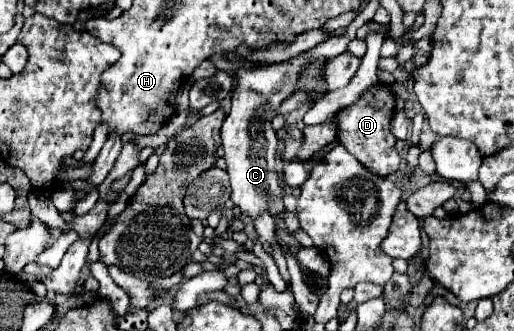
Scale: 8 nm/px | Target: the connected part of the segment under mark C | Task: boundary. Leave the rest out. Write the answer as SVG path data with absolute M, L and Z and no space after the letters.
M350 25L344 35L330 37L324 43L318 43L316 47L292 59L268 65L246 65L236 71L238 85L232 93L232 109L222 125L222 145L224 145L224 159L228 165L226 171L230 175L232 185L230 199L250 219L256 219L262 213L266 213L272 201L282 201L286 197L286 191L276 173L278 135L272 129L272 117L276 117L282 101L286 101L296 91L296 85L306 67L320 57L336 57L344 53L348 41L354 37L354 31L356 25Z

